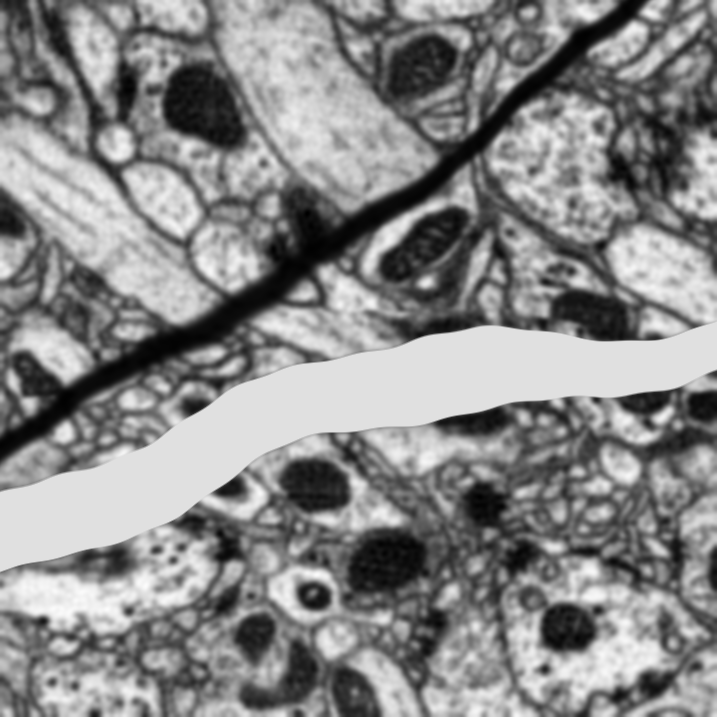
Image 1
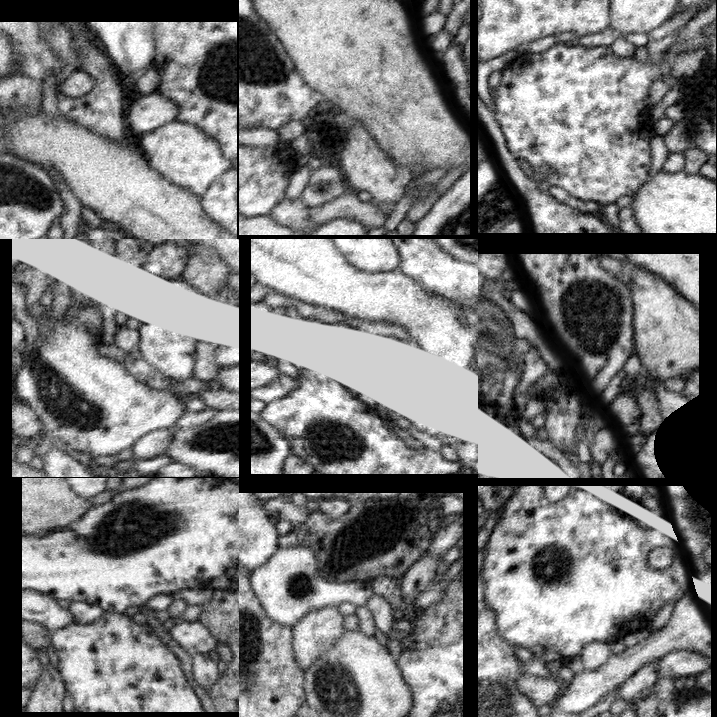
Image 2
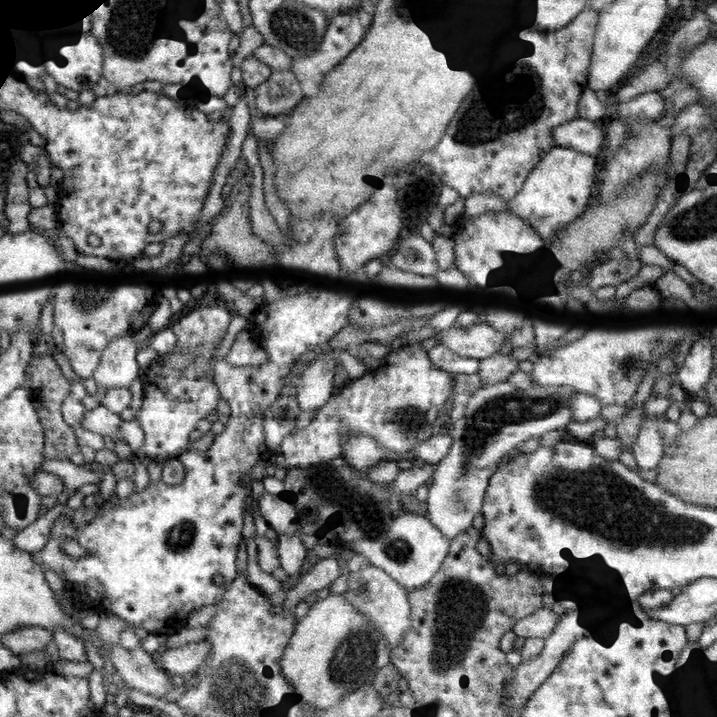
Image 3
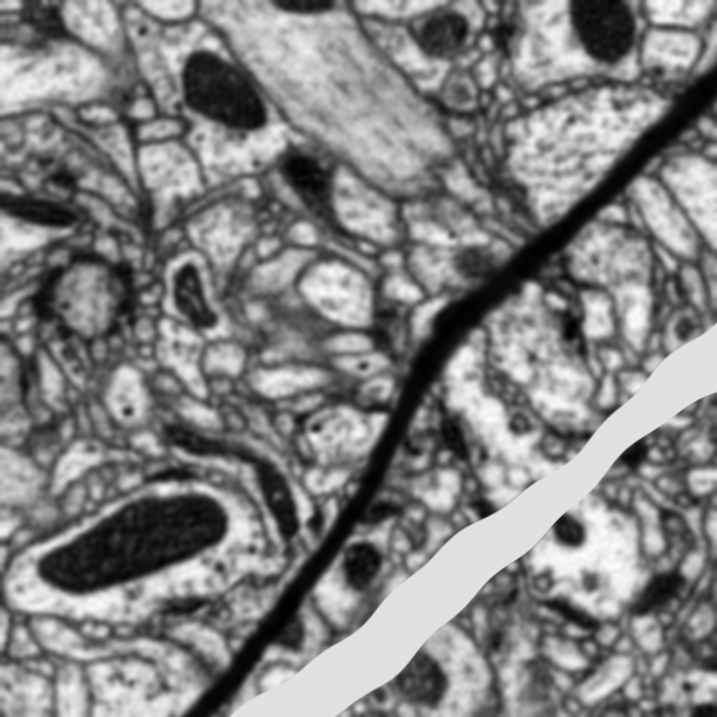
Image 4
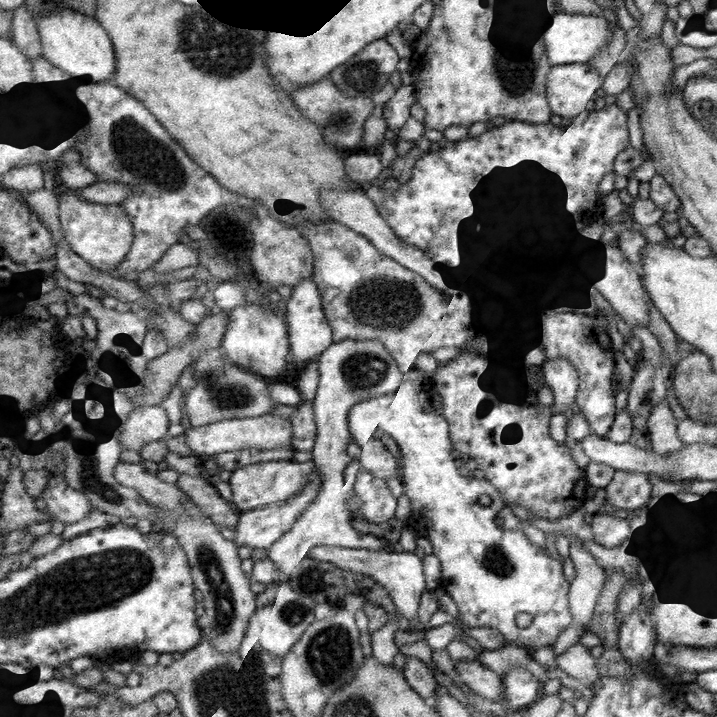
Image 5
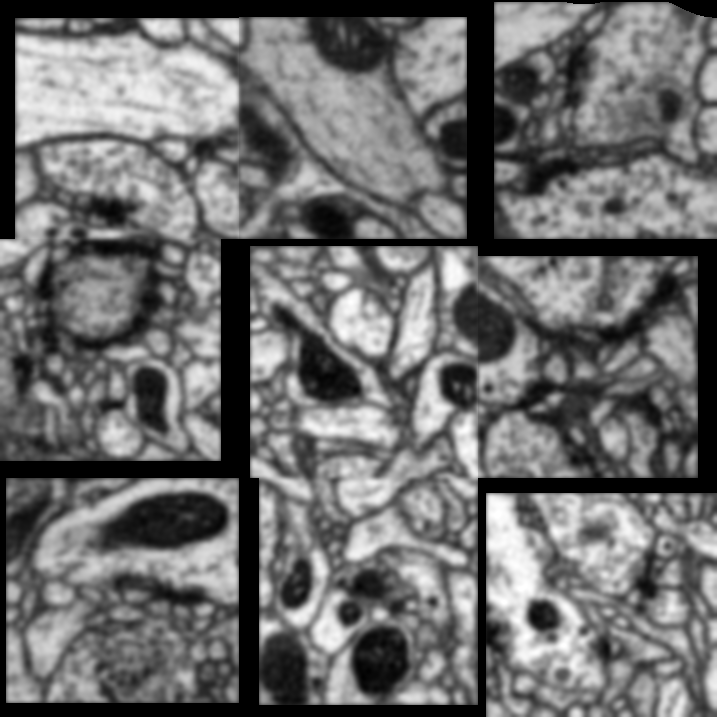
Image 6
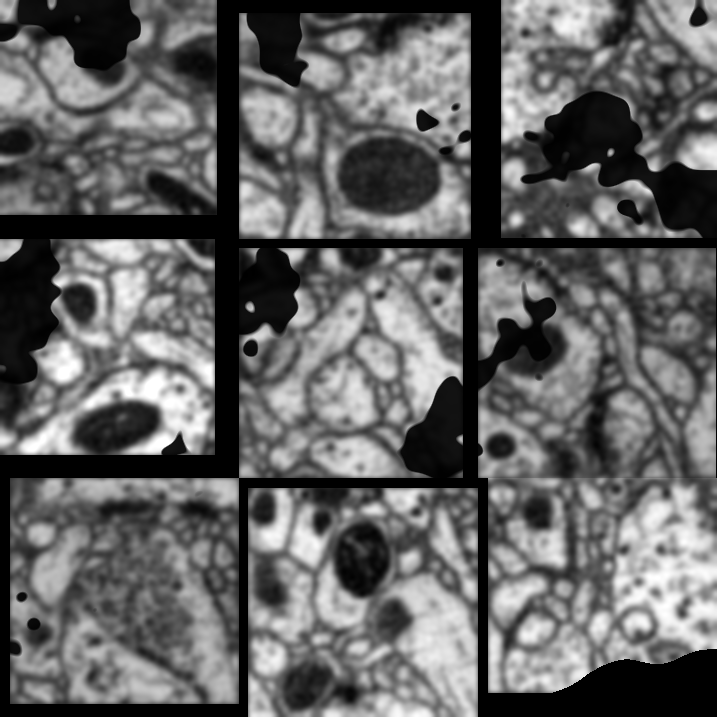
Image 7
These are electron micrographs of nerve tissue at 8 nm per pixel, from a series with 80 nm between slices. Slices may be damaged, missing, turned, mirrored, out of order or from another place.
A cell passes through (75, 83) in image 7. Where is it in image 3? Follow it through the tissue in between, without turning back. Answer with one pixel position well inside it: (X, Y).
(556, 188)

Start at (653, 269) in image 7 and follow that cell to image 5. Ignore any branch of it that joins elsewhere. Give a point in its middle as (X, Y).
(663, 428)

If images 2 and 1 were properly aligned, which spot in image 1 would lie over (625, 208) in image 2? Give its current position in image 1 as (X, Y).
(607, 258)

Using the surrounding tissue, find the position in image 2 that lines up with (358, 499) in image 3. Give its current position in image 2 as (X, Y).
(350, 541)

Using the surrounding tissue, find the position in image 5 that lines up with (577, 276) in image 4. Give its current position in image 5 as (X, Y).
(543, 361)

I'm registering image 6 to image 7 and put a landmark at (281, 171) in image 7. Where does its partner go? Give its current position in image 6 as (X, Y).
(397, 289)

